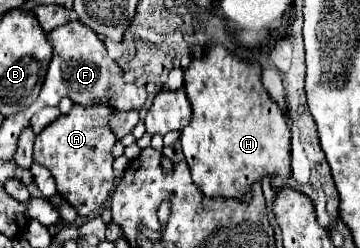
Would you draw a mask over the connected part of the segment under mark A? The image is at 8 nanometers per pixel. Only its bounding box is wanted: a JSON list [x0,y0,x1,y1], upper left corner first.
[34,105,116,215]

